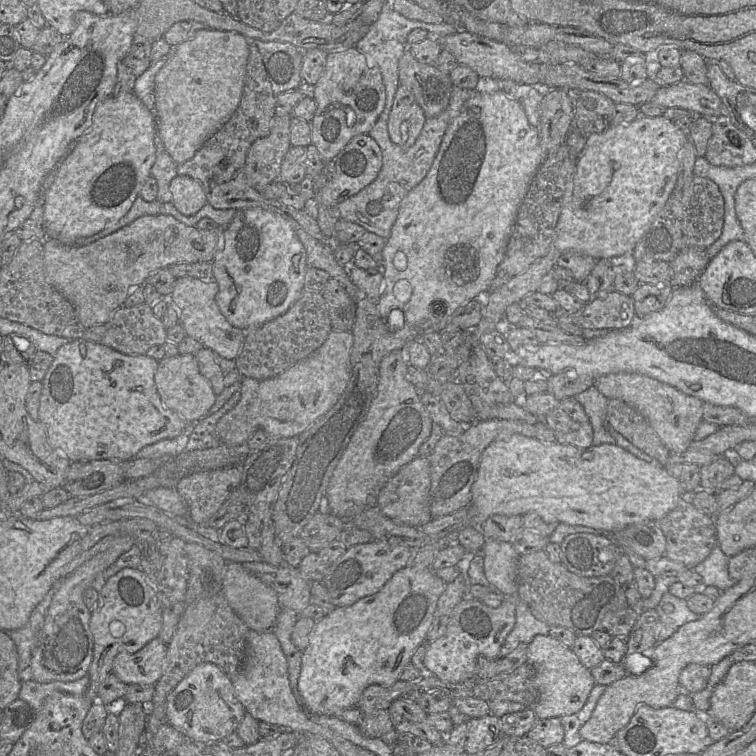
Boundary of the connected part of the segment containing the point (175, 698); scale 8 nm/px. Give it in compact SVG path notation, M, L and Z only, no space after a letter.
M212 663L198 664L166 699L167 723L196 743L217 743L235 732L247 713L237 700L231 679Z

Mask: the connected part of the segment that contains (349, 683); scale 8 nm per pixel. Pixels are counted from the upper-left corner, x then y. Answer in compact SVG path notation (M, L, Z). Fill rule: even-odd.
M407 565L406 567L398 570L386 582L386 584L375 594L364 597L350 606L336 607L318 620L310 635L309 642L304 651L302 651L301 671L298 679L298 691L306 712L316 715L335 716L345 709L354 706L360 699L362 692L370 685L391 686L399 680L399 676L404 667L410 663L411 657L416 648L425 641L427 632L431 626L433 614L437 605L440 595L444 592L447 583L436 576L435 571L429 569L418 569L416 567Z

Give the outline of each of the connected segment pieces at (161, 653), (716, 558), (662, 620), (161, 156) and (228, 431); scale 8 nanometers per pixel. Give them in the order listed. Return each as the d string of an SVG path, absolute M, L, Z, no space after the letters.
M160 637L151 640L136 653L119 653L112 674L128 685L155 686L163 672L167 646Z
M716 544L708 557L693 568L702 577L703 586L714 586L723 592L737 584L729 576L729 559Z
M669 591L663 594L655 610L659 615L659 622L655 625L655 639L658 643L672 636L682 625L700 618L700 615L688 608L685 599Z
M156 133L154 138L156 160L151 168L150 176L157 181L158 191L156 200L162 203L172 202L170 191L171 181L178 175L177 164L167 153L162 140Z
M332 329L325 342L314 352L284 372L264 380L242 377L239 402L217 424L217 435L222 444L237 446L246 444L257 430L266 431L271 437L298 437L313 422L329 411L338 401L351 377L350 352L353 345L351 331Z

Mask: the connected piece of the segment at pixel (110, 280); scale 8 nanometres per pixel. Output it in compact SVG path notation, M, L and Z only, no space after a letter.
M170 215L142 216L120 230L91 244L76 246L46 238L44 241L44 264L46 278L75 308L79 321L85 329L106 324L117 309L137 286L143 286L146 279L162 268L178 263L212 262L215 253L223 246L223 228L201 230L186 226Z

